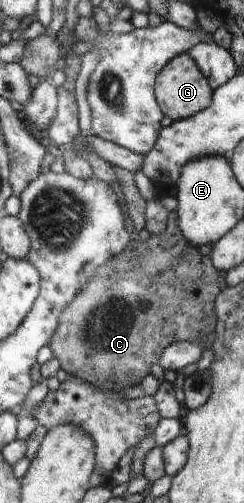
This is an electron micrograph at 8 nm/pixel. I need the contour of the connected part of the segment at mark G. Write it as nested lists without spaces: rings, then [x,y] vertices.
[[[188,53],[176,56],[168,68],[160,73],[160,80],[156,80],[156,100],[164,104],[164,116],[173,121],[191,119],[192,116],[208,108],[212,104],[214,89],[208,84],[207,77]]]

